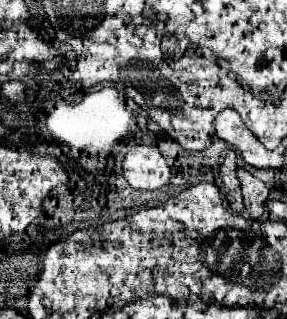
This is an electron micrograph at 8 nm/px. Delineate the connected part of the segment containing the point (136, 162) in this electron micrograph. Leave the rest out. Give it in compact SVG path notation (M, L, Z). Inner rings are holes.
M136 145L122 163L124 179L140 191L154 191L170 181L170 167L156 145Z

